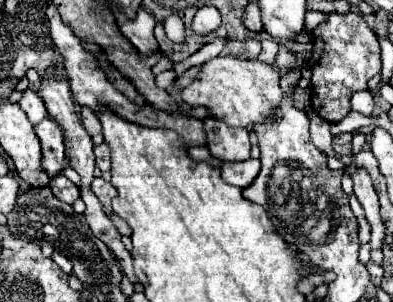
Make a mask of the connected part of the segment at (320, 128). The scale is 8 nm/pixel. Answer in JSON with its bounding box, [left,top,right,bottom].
[310,114,336,156]

